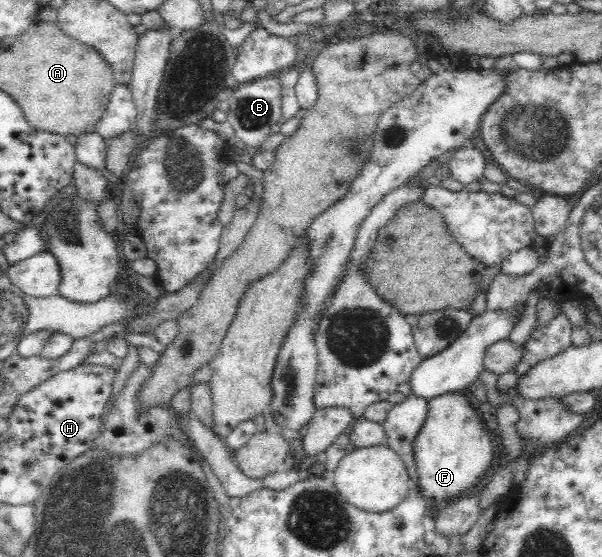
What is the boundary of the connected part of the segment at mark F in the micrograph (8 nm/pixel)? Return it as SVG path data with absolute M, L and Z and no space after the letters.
M460 391L445 392L427 399L428 409L424 426L414 438L412 451L419 477L420 493L424 500L454 500L462 492L474 490L490 469L493 446L484 419L476 412L467 395Z

